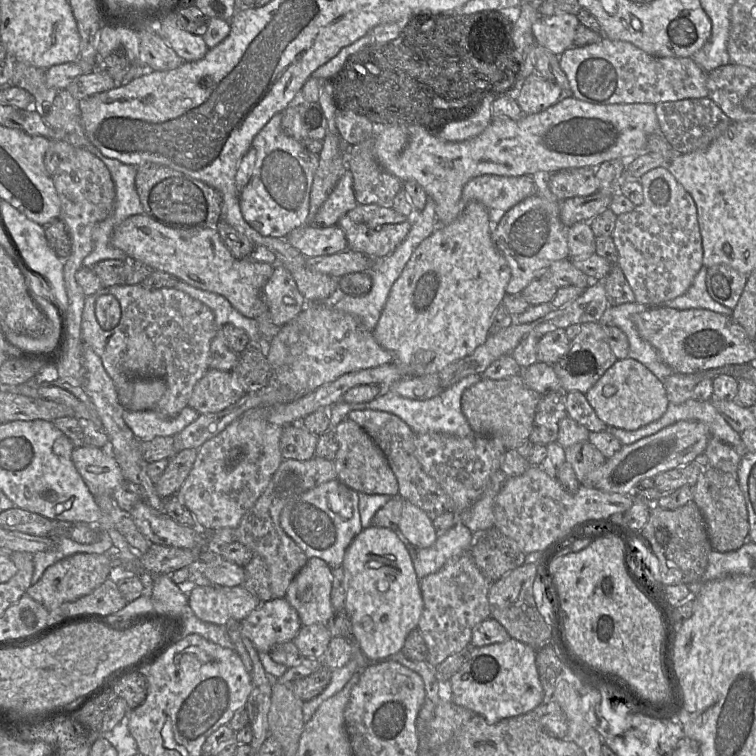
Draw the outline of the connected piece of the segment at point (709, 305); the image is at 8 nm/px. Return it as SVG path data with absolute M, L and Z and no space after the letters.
M702 266L689 289L683 295L665 302L663 306L677 310L707 309L731 317L733 310L714 301L708 294L706 274L707 268Z

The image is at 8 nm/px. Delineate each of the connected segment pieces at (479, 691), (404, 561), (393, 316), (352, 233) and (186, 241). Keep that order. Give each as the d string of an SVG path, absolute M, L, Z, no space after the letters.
M516 639L474 648L470 658L446 684L453 703L490 723L526 714L543 701L543 687L536 667L536 649Z
M364 528L348 546L342 567L346 576L344 610L351 621L354 644L370 663L401 652L407 634L417 629L423 611L420 579L406 541L397 530Z
M480 202L467 203L452 223L437 228L412 254L394 283L373 335L378 344L391 352L394 363L406 378L440 372L448 365L472 354L489 336L496 309L506 296L510 267L493 243L487 208Z
M358 204L354 209L346 213L337 225L345 232L348 249L371 258L384 258L405 240L412 227L412 218L396 212L393 208L376 204Z
M146 214L133 215L116 227L111 237L111 244L125 252L130 260L141 261L153 271L166 272L193 287L222 295L245 317L256 319L262 313L267 312L264 288L272 277L276 266L256 262L250 258L234 258L222 242L216 228L174 229L164 226Z

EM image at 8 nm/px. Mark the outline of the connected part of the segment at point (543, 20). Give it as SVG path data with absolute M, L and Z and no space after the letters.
M572 14L539 17L533 24L536 44L560 56L574 46L575 32L579 24L577 16Z

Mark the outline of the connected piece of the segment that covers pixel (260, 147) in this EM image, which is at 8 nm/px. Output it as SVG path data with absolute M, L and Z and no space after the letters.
M283 113L275 114L253 139L256 162L248 184L240 193L240 208L246 222L260 234L284 239L294 229L308 224L310 195L319 155L308 151L302 141L283 132L282 117Z

